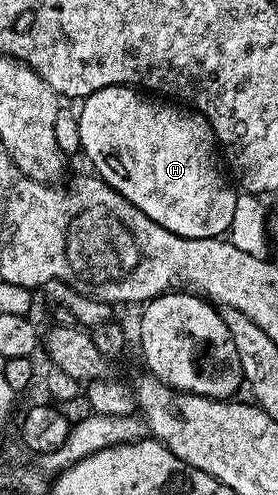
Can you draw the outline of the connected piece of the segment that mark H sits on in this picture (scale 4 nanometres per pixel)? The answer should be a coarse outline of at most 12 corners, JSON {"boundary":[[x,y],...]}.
{"boundary":[[131,86],[76,111],[96,177],[180,238],[238,191],[211,124]]}

